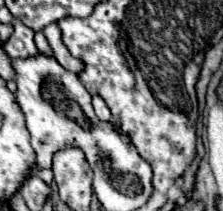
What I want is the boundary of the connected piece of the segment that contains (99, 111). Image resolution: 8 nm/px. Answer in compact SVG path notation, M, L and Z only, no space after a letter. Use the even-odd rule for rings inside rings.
M99 95L92 96L92 105L99 119L103 121L111 121L111 112L105 101Z

